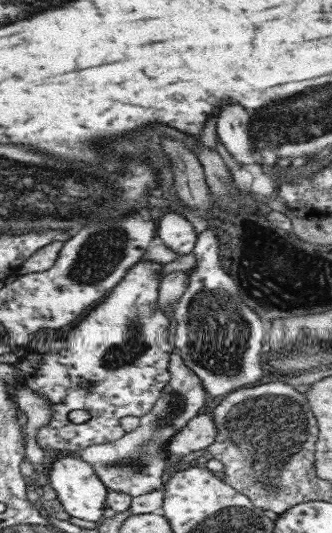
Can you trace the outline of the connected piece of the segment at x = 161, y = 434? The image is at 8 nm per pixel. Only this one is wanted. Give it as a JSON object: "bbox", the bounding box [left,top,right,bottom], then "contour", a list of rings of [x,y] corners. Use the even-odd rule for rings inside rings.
{"bbox":[79,348,205,498],"contour":[[[174,348],[169,362],[170,382],[161,399],[150,414],[141,417],[141,425],[134,432],[127,432],[113,443],[94,445],[85,448],[79,455],[90,464],[109,488],[132,495],[134,498],[160,490],[165,486],[163,479],[167,464],[163,458],[170,441],[198,416],[204,404],[205,390],[198,375],[186,366],[181,350]]]}

